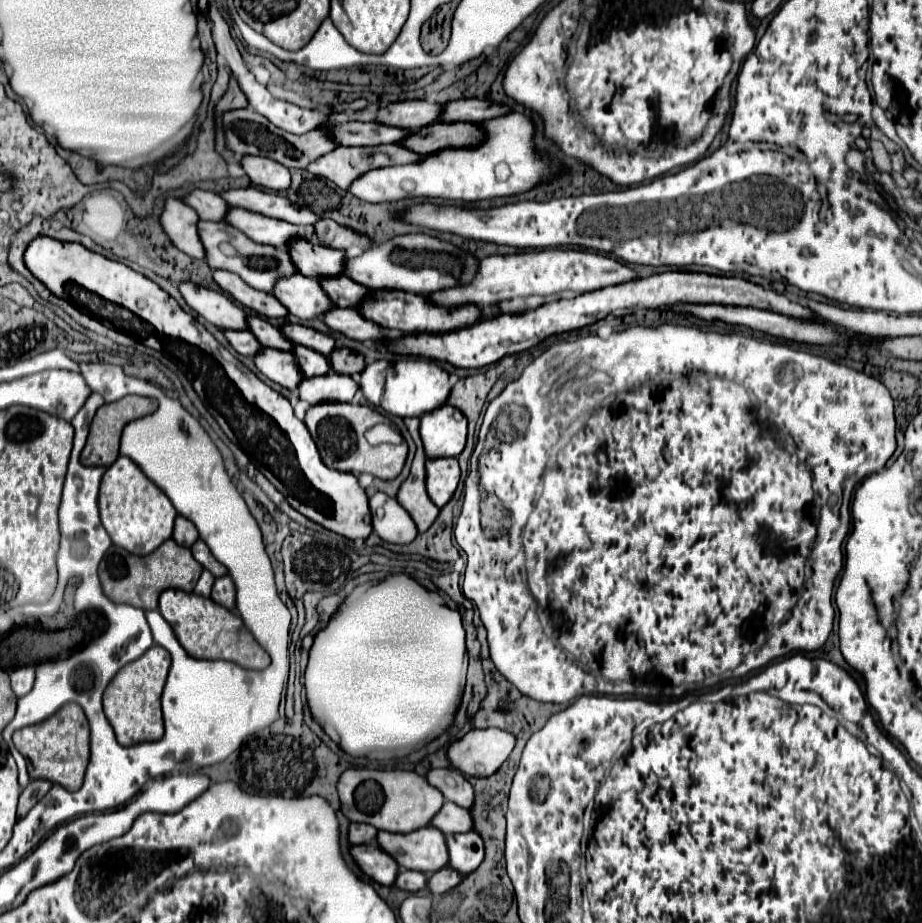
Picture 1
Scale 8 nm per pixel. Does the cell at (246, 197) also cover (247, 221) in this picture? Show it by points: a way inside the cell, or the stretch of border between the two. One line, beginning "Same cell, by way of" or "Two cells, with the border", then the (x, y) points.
Two cells, with the border (230, 207), (245, 208), (245, 210), (263, 214), (263, 216), (268, 216), (269, 218), (284, 220), (295, 226), (306, 227), (306, 225), (312, 225)

